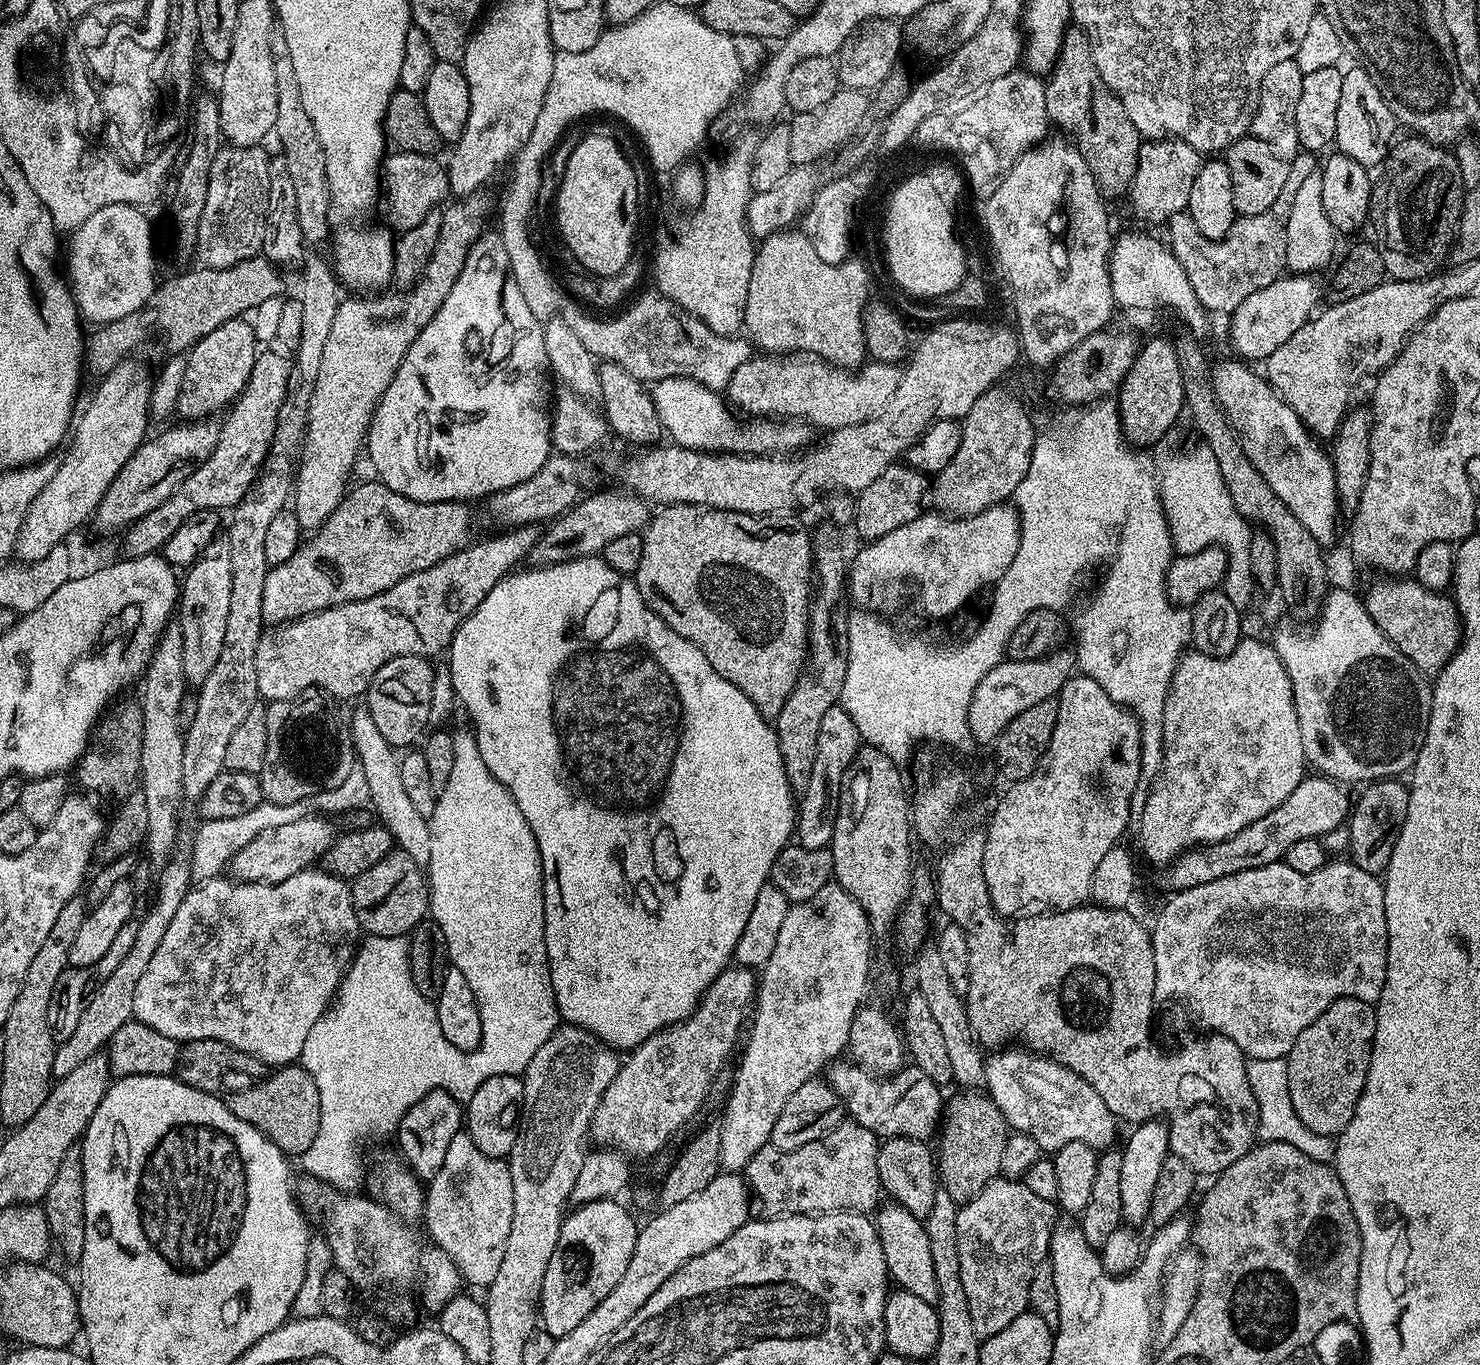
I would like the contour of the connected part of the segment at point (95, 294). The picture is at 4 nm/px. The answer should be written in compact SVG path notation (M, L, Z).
M135 204L102 206L82 226L71 229L66 276L81 317L92 326L118 322L118 318L134 314L158 287L156 244L152 241L152 224L144 212Z

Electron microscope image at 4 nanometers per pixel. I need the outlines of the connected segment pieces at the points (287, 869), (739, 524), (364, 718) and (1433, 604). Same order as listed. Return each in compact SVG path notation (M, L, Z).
M307 816L298 822L274 826L274 830L258 834L254 842L246 842L246 846L234 854L230 865L231 875L249 884L277 884L294 874L311 869L332 845L334 831L331 823L331 819L322 816Z
M670 504L659 509L660 512L649 519L646 527L643 529L644 546L642 552L642 562L638 562L638 570L634 574L634 579L646 606L654 610L664 619L666 624L682 638L694 642L702 654L766 718L775 718L786 706L786 700L796 689L796 683L800 680L800 674L806 667L808 658L808 618L812 607L814 596L814 536L811 531L807 532L800 524L791 524L787 515L777 516L775 518L765 518L762 516L751 516L750 514L738 514L737 512L713 512L707 508L699 508L693 504Z
M360 706L352 720L350 716L350 731L358 766L366 774L366 782L370 785L371 807L376 807L376 812L380 815L379 823L387 828L399 851L410 854L416 864L427 866L431 860L429 817L418 814L418 809L412 805L406 789L402 787L397 749L390 742L386 742L386 738L382 738L382 733L378 726L374 726L374 718L370 718L367 707Z
M1380 578L1377 584L1369 586L1368 593L1363 593L1362 599L1378 630L1382 630L1382 634L1386 634L1386 638L1392 640L1392 645L1402 654L1406 654L1410 662L1414 662L1414 666L1425 678L1439 676L1440 671L1448 665L1452 655L1459 649L1462 639L1460 611L1447 595L1430 591L1415 578Z

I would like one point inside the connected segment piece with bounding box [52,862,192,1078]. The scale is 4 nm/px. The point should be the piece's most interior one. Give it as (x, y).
(112, 1005)

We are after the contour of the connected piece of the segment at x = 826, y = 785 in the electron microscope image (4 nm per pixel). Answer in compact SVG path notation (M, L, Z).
M839 706L826 710L826 715L822 717L822 726L818 729L818 754L814 754L810 782L798 800L794 836L799 847L806 850L818 850L831 845L838 815L840 786L861 747L860 731L854 724L854 718L850 718L850 714L846 714L846 710Z

